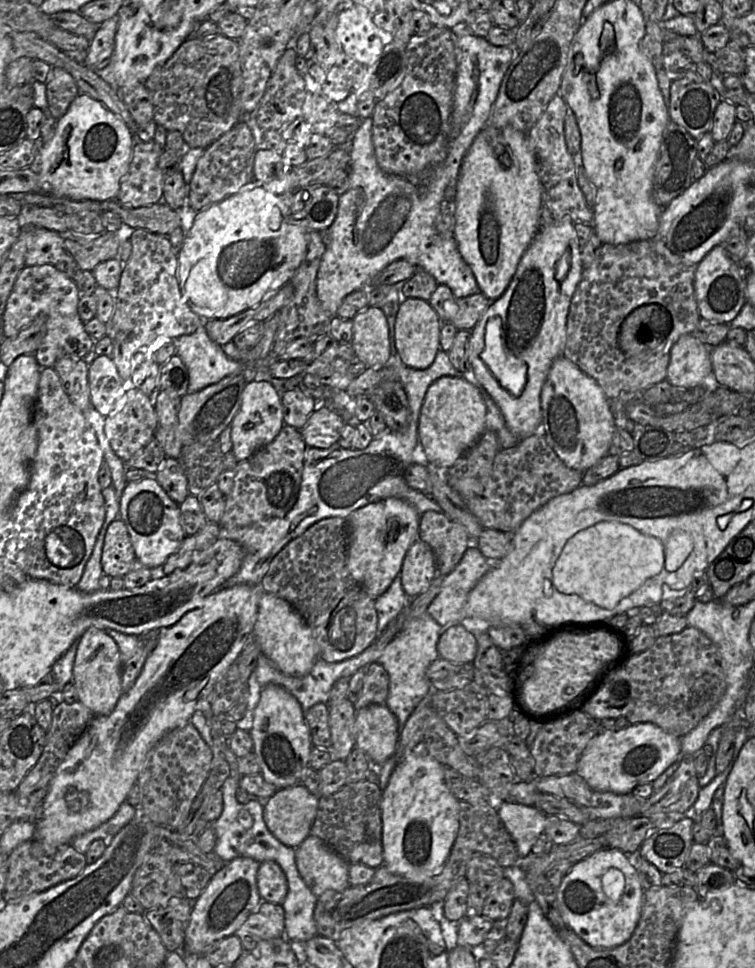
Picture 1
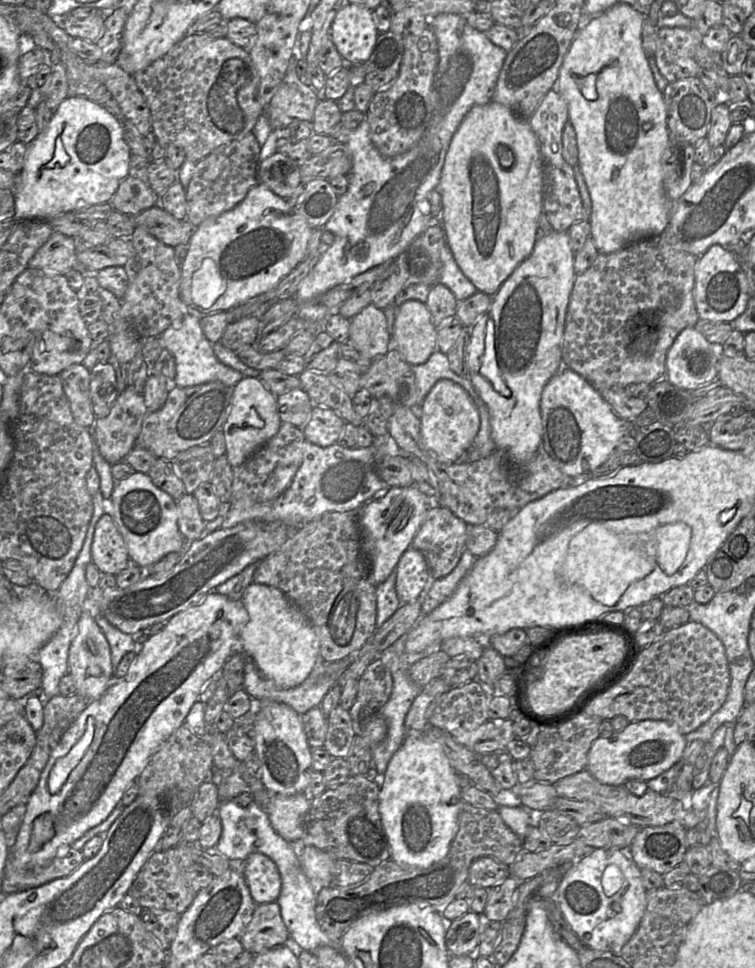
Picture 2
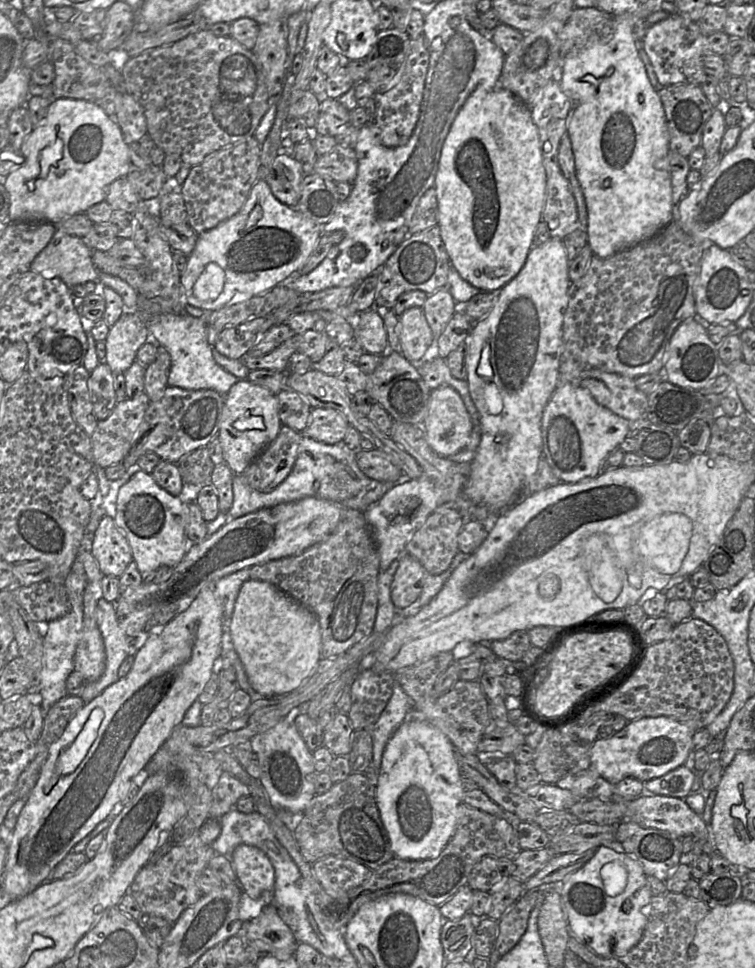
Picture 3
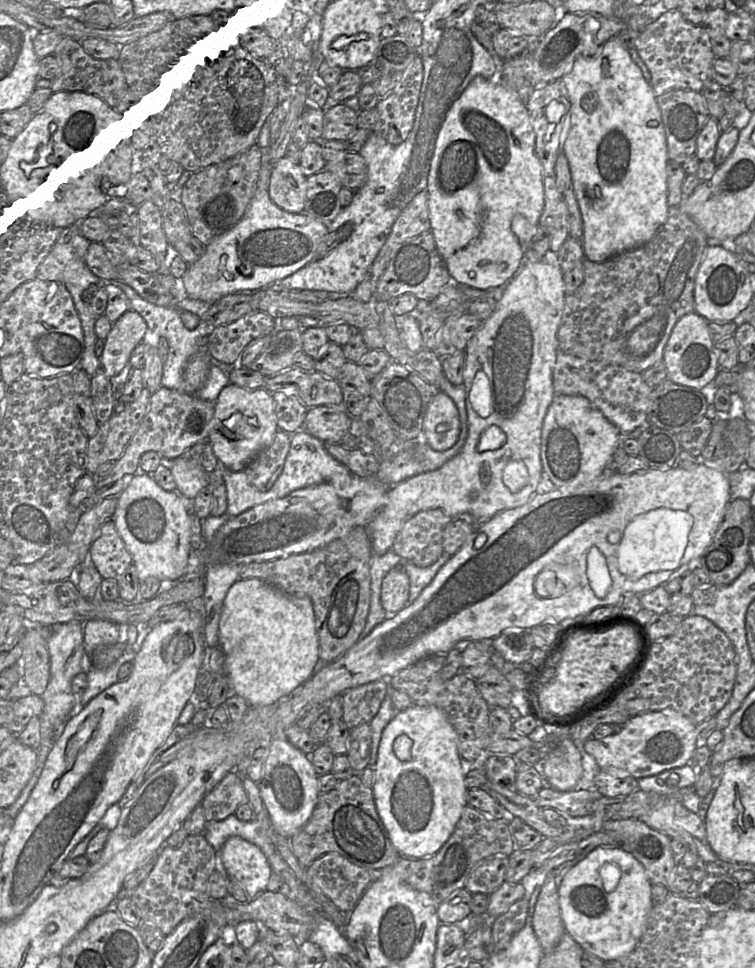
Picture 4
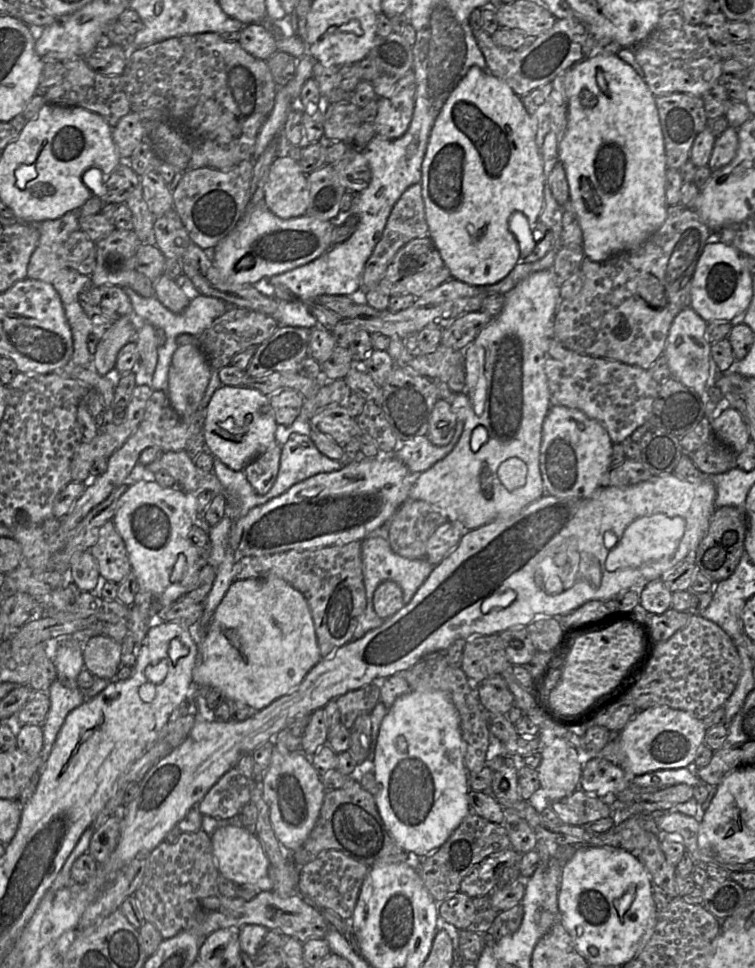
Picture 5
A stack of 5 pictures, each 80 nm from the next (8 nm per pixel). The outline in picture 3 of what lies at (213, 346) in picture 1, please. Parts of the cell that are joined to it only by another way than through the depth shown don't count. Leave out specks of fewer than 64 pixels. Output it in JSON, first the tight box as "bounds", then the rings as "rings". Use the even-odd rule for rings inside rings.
{"bounds":[147,303,239,395],"rings":[[[188,303],[184,308],[183,314],[163,312],[147,322],[150,339],[157,345],[164,346],[171,357],[167,384],[184,390],[215,390],[226,395],[239,379],[218,365],[213,358],[213,347],[208,343],[205,323],[206,315],[211,311],[196,308]]]}

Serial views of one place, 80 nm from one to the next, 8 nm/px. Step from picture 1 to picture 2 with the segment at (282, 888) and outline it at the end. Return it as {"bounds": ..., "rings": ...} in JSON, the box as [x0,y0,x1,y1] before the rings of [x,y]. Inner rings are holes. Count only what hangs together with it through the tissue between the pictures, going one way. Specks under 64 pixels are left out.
{"bounds":[241,853,281,905],"rings":[[[252,853],[241,865],[254,902],[258,905],[276,901],[281,891],[281,876],[276,864],[264,854]]]}

